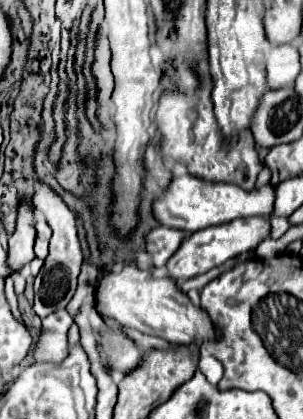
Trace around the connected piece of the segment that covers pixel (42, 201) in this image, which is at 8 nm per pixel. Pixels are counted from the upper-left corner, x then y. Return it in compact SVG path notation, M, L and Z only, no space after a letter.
M38 181L36 185L36 195L34 195L34 207L42 209L48 217L48 225L52 229L52 239L50 239L50 249L48 257L40 269L40 273L34 279L34 311L40 317L46 317L58 309L64 309L78 285L78 275L82 267L82 249L80 249L80 239L76 231L76 217L74 213L66 207L66 203L44 183Z

